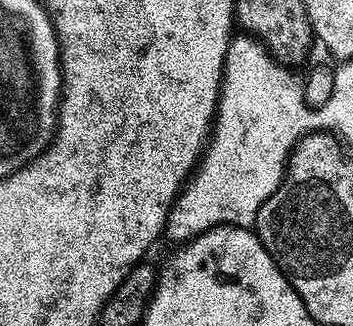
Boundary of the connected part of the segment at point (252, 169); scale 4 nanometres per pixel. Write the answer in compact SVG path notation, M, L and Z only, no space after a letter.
M244 33L238 36L238 39L237 36L230 38L225 54L225 68L221 70L221 88L217 96L211 138L195 170L189 175L169 208L163 235L166 240L174 239L174 244L177 245L195 235L210 231L212 227L228 225L252 228L266 197L281 184L289 152L303 134L300 119L311 113L310 107L305 104L302 82L293 77L294 72L281 66L256 39Z

